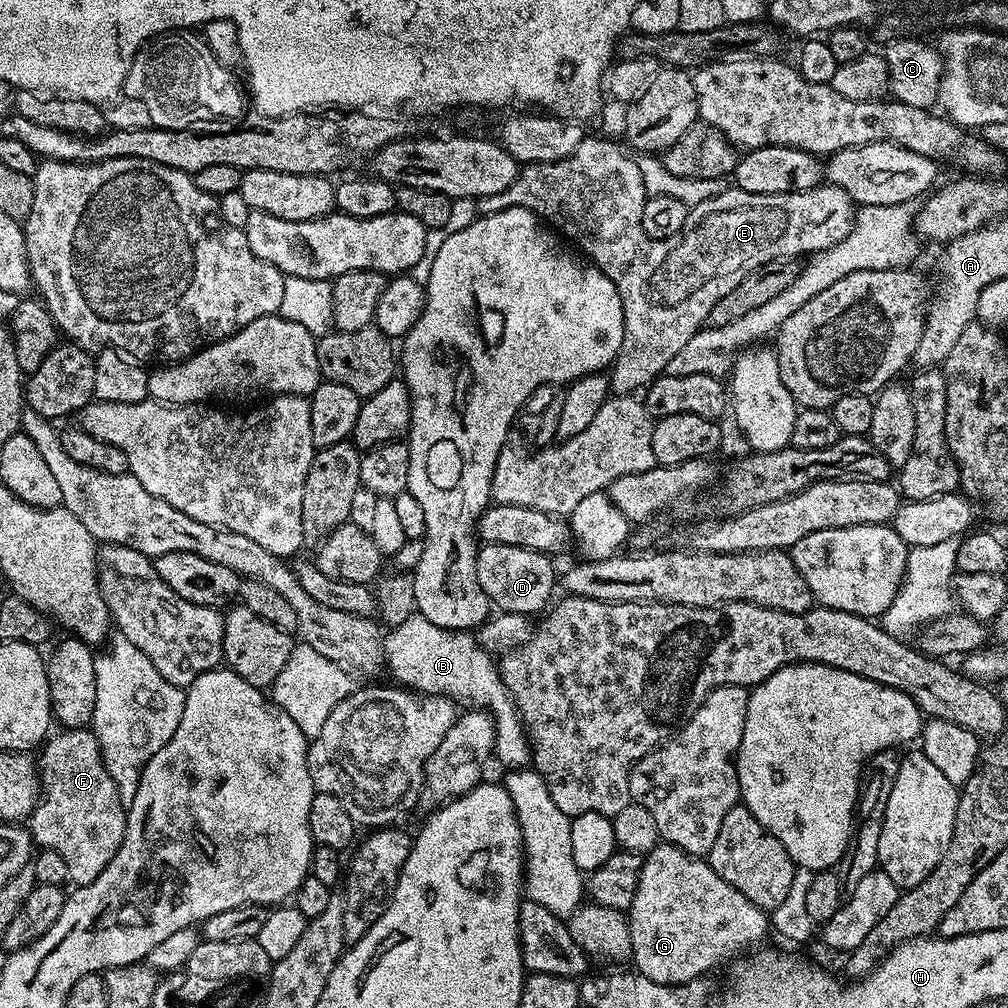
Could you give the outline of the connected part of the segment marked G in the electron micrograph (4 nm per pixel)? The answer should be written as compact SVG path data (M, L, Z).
M663 842L657 843L656 848L643 857L638 890L634 890L634 902L626 915L632 943L631 963L636 963L633 964L635 971L641 976L659 984L688 984L707 977L711 968L727 965L737 954L755 949L761 943L759 940L770 932L769 913L754 906L750 898L738 894L730 882L718 878L707 859L689 856L680 848Z

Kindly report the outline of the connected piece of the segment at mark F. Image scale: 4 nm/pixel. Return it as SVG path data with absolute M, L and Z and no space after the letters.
M65 728L57 733L44 741L38 756L42 791L32 810L30 831L40 848L62 854L69 881L83 886L94 882L118 854L128 814L122 798L118 798L118 786L106 770L95 734L88 728Z

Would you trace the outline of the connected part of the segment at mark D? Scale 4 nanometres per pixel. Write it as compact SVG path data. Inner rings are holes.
M484 544L476 553L476 577L482 590L488 595L489 605L496 607L497 604L500 612L517 612L520 616L531 617L532 612L543 613L549 607L553 599L552 591L558 588L558 572L556 576L556 568L552 565L552 560L551 555L526 550L522 546Z

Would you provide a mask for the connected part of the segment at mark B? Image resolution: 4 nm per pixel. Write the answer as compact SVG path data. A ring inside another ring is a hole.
M413 614L410 618L406 618L406 622L395 625L389 632L392 633L384 636L384 658L386 668L392 671L392 676L396 679L393 681L420 694L447 696L453 702L465 700L468 703L465 705L490 713L496 735L492 747L495 763L500 763L501 769L504 770L526 768L531 765L532 746L527 732L524 731L520 711L516 709L516 701L513 700L507 686L502 682L497 661L484 650L479 639L471 631L434 626L434 622L430 622L424 616Z

